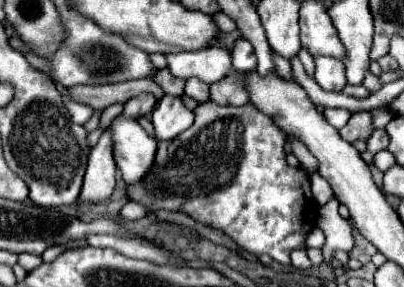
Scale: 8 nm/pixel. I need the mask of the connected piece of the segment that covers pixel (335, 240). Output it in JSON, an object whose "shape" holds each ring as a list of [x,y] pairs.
{"shape":[[[332,197],[326,205],[318,209],[318,227],[326,235],[326,245],[322,247],[324,251],[324,263],[330,263],[332,253],[336,249],[344,249],[350,253],[354,249],[354,237],[352,237],[352,225],[340,217],[338,213],[338,199]]]}

